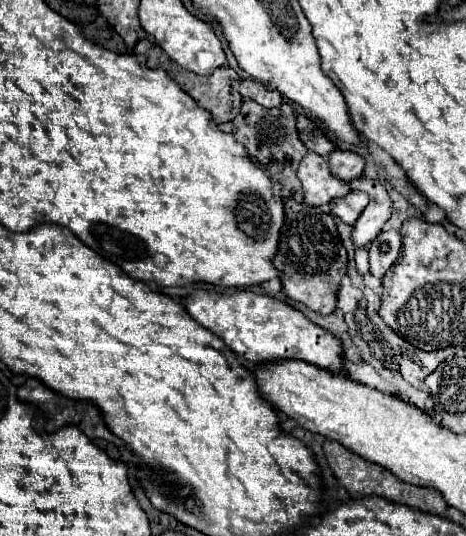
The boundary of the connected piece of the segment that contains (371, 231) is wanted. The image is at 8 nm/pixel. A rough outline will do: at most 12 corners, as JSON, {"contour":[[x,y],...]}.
{"contour":[[357,178],[351,190],[369,194],[353,224],[355,250],[367,248],[391,216],[391,198],[377,180]]}

